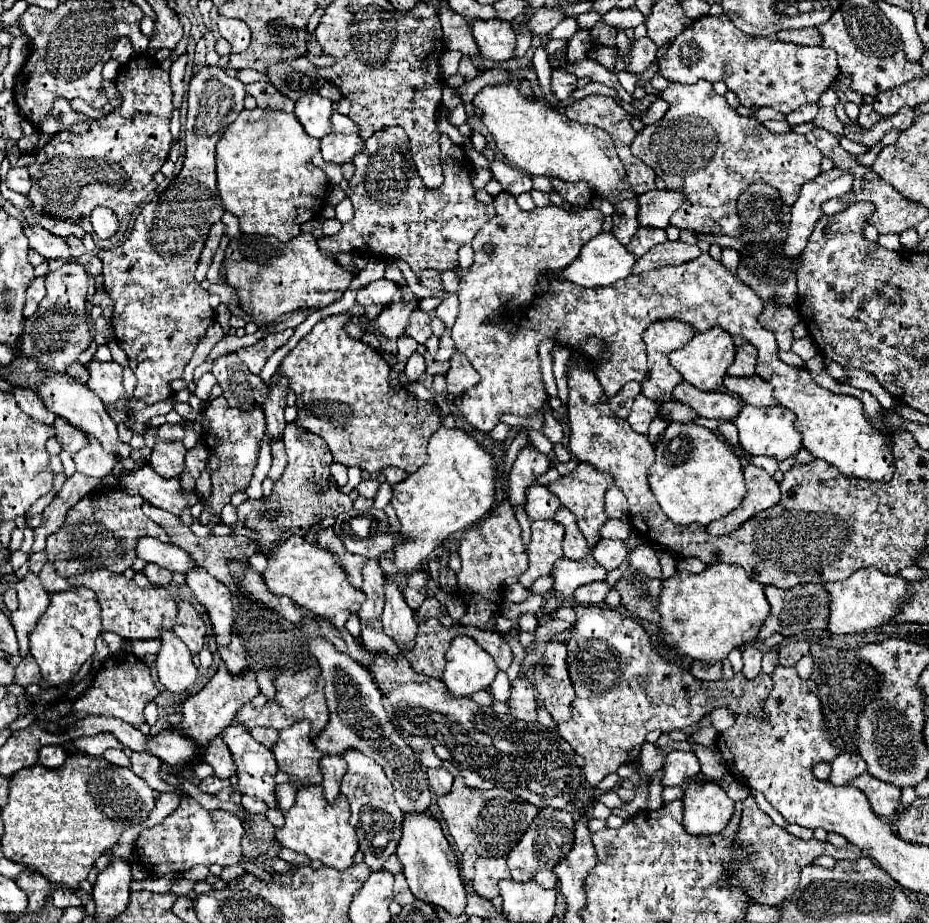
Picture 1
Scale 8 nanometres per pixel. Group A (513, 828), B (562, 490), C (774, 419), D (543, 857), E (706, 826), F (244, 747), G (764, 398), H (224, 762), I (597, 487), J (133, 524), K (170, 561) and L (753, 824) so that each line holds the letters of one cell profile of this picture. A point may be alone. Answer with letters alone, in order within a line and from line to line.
A
B I
C
D
E
F
G
H
J
K
L

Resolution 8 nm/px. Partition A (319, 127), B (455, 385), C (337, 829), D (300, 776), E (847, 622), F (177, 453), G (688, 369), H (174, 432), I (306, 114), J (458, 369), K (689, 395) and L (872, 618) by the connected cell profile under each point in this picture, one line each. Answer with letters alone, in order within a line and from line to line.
A I
B J
C
D
E L
F
G
H
K

